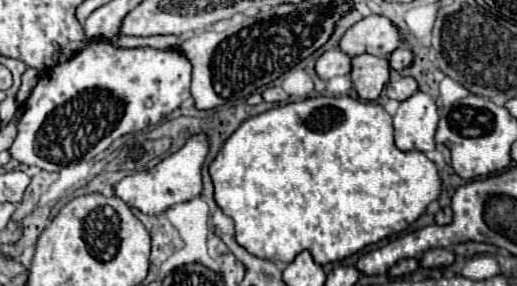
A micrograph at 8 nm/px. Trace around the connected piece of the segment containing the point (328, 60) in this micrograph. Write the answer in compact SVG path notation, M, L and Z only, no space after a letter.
M341 49L325 51L315 63L315 71L321 79L349 75L351 73L351 57L347 57L347 53L343 53Z

